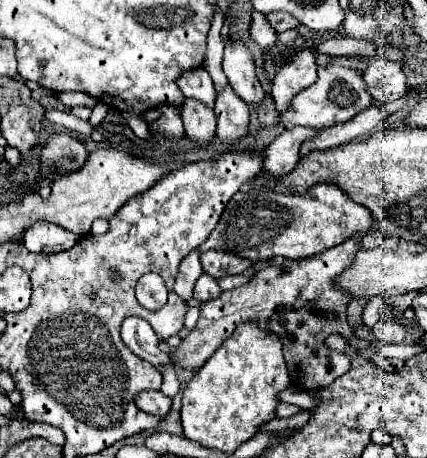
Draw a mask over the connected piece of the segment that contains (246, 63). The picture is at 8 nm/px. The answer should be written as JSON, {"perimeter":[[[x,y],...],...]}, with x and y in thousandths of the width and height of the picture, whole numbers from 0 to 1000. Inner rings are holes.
{"perimeter":[[[560,83],[546,87],[527,105],[522,157],[532,162],[536,183],[550,197],[550,205],[583,236],[607,236],[616,227],[616,218],[625,214],[625,201],[611,192],[611,183],[597,166],[597,140],[578,114],[574,92],[564,92]]]}

